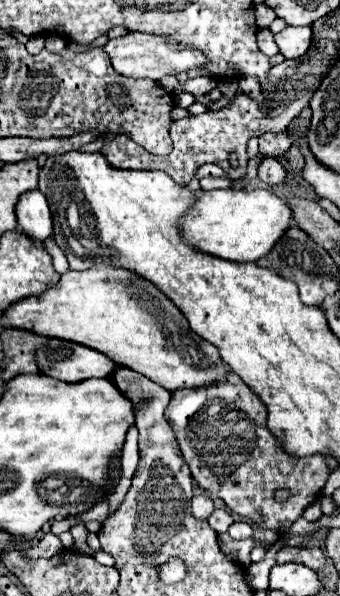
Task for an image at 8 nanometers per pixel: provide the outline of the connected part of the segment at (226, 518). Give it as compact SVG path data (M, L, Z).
M214 510L212 516L208 518L208 524L210 524L212 530L218 532L218 534L228 532L228 528L232 526L232 522L234 522L234 518L232 518L232 514L230 514L228 510Z

